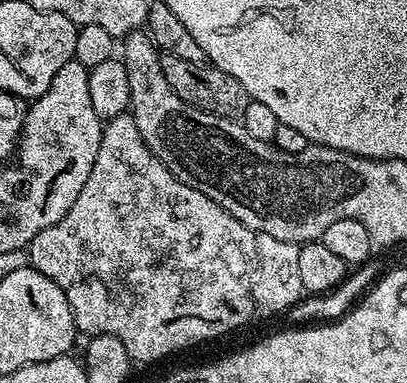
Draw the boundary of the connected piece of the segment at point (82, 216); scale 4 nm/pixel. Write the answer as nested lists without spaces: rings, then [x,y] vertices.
[[[121,114],[104,124],[102,142],[98,146],[98,158],[94,158],[94,170],[90,170],[90,178],[86,178],[86,186],[82,186],[82,194],[70,206],[70,210],[54,226],[46,226],[32,240],[26,249],[27,259],[31,267],[36,268],[50,282],[54,282],[66,294],[66,302],[70,302],[77,333],[88,332],[89,337],[113,335],[121,340],[129,352],[131,359],[148,364],[151,360],[160,360],[171,352],[180,352],[183,348],[192,348],[195,344],[204,344],[207,340],[216,340],[235,328],[240,328],[254,313],[254,301],[250,295],[250,281],[256,262],[257,233],[251,232],[238,218],[234,218],[218,202],[206,198],[202,190],[188,186],[180,181],[146,146],[142,134],[138,132],[136,119],[130,114]]]

